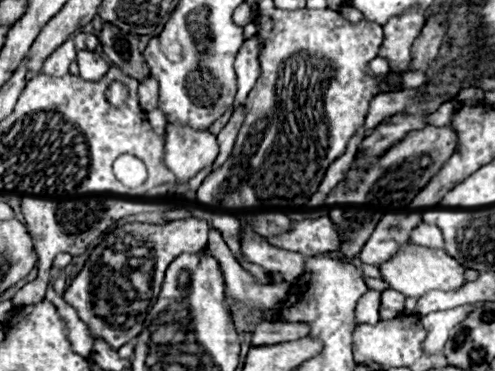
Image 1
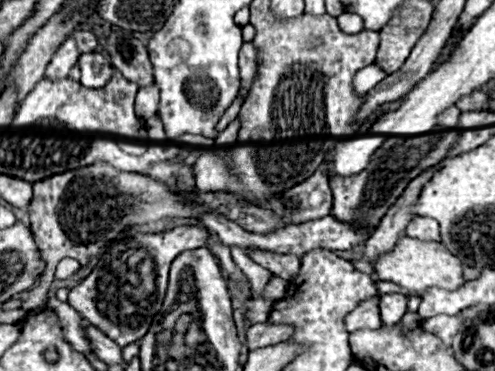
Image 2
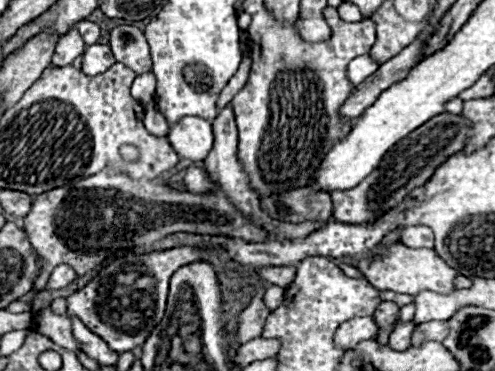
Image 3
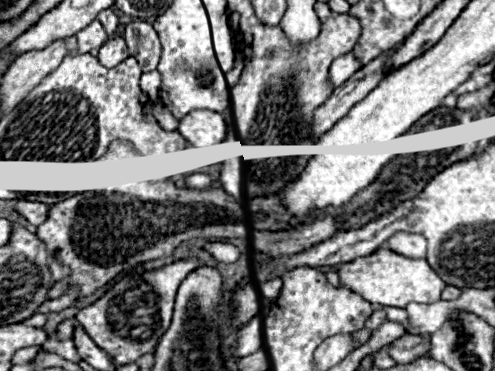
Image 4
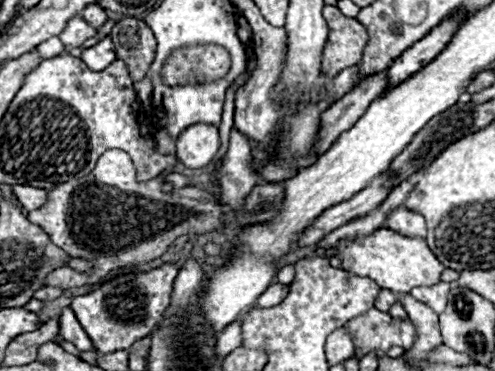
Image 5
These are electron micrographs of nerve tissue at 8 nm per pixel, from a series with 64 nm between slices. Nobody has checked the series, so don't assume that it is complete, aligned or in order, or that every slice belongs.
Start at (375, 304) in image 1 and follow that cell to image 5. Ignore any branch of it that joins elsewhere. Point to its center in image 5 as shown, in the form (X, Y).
(340, 347)

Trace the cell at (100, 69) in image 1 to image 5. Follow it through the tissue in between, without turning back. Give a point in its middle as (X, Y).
(98, 58)

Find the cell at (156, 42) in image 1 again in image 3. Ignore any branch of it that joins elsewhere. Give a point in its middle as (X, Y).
(195, 43)

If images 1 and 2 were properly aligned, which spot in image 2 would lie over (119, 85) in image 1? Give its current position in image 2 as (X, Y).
(120, 90)

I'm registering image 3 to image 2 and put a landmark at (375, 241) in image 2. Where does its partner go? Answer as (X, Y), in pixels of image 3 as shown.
(374, 252)

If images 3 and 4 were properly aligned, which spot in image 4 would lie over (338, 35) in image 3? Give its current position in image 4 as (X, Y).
(326, 27)

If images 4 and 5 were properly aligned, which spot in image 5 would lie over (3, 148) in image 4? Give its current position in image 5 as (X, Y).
(0, 158)

